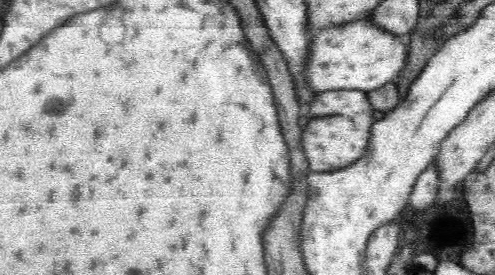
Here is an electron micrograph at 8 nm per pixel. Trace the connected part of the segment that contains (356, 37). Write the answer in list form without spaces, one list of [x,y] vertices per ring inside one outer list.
[[[369,18],[313,31],[305,80],[314,92],[331,90],[373,91],[401,75],[408,65],[410,45],[407,38],[391,34]]]

